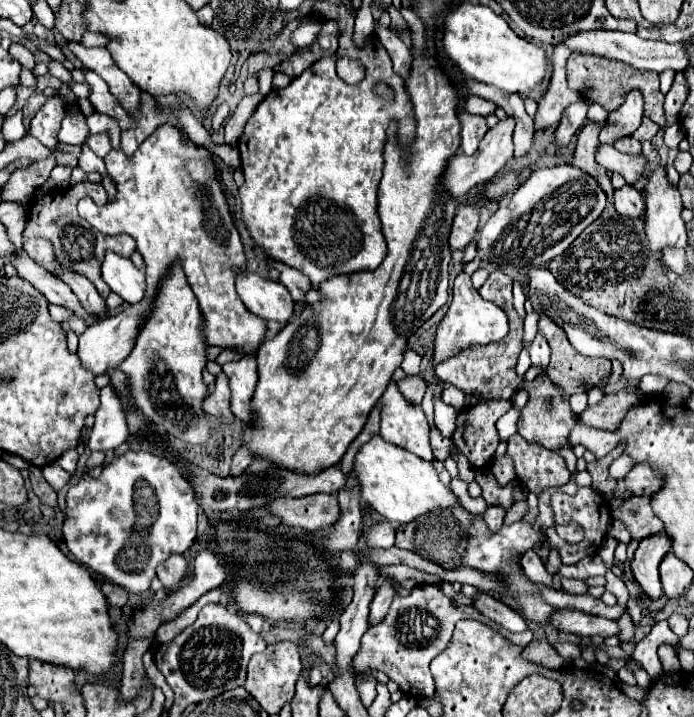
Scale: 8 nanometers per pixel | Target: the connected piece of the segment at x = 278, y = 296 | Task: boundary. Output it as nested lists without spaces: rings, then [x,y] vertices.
[[[237,270],[237,292],[249,312],[263,320],[287,322],[293,314],[293,298],[281,282],[267,280],[251,270]]]

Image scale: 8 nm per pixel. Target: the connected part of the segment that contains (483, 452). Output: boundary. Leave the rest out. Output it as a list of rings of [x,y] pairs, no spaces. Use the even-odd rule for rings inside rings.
[[[485,400],[477,406],[465,406],[457,416],[453,444],[475,468],[487,466],[499,444],[495,422],[511,408],[511,400]]]

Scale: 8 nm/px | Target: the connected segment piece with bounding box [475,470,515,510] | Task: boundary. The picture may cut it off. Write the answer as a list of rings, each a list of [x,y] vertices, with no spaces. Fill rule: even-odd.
[[[479,470],[477,476],[475,476],[475,480],[477,480],[477,484],[483,490],[481,496],[485,498],[485,501],[489,505],[501,506],[505,510],[512,506],[514,502],[513,488],[515,488],[515,480],[511,480],[505,486],[499,486],[489,470]]]

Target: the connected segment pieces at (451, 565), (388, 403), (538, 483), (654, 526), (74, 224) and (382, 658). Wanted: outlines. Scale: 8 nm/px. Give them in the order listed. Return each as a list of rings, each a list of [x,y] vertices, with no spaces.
[[[449,508],[443,512],[431,512],[427,516],[421,516],[419,520],[413,520],[411,524],[403,524],[397,528],[397,542],[395,546],[411,550],[427,560],[435,560],[445,570],[455,570],[463,566],[463,552],[467,550],[467,532],[471,530],[473,516],[465,508]]]
[[[391,380],[379,398],[381,436],[423,460],[433,460],[429,446],[429,426],[419,404],[411,404]]]
[[[513,434],[507,440],[507,454],[515,464],[517,478],[521,478],[529,492],[543,492],[553,486],[563,486],[569,480],[569,470],[559,454],[539,444],[531,444],[519,434]]]
[[[631,496],[627,500],[617,498],[611,502],[611,514],[615,520],[621,520],[627,526],[633,540],[643,540],[647,536],[663,532],[663,524],[653,514],[649,498],[641,496]]]
[[[79,182],[67,190],[49,192],[43,200],[31,200],[29,202],[29,220],[27,220],[27,228],[25,228],[23,236],[35,236],[35,238],[51,240],[53,252],[55,252],[55,258],[59,260],[59,264],[71,268],[73,272],[79,272],[81,276],[87,276],[95,284],[97,292],[106,299],[111,290],[101,278],[103,256],[107,250],[113,250],[119,256],[129,258],[135,252],[135,240],[131,240],[131,236],[127,236],[127,234],[105,236],[101,232],[95,232],[95,228],[91,228],[77,214],[77,200],[83,196],[93,196],[95,204],[107,204],[107,192],[105,192],[103,184],[93,184],[93,182]]]
[[[419,584],[407,596],[395,594],[393,604],[381,624],[371,626],[361,639],[359,654],[353,658],[353,668],[365,672],[377,668],[385,672],[395,684],[399,684],[405,696],[427,698],[435,692],[435,682],[429,672],[429,662],[449,644],[455,624],[461,618],[473,618],[489,628],[495,628],[473,606],[455,606],[453,600],[435,584]]]

